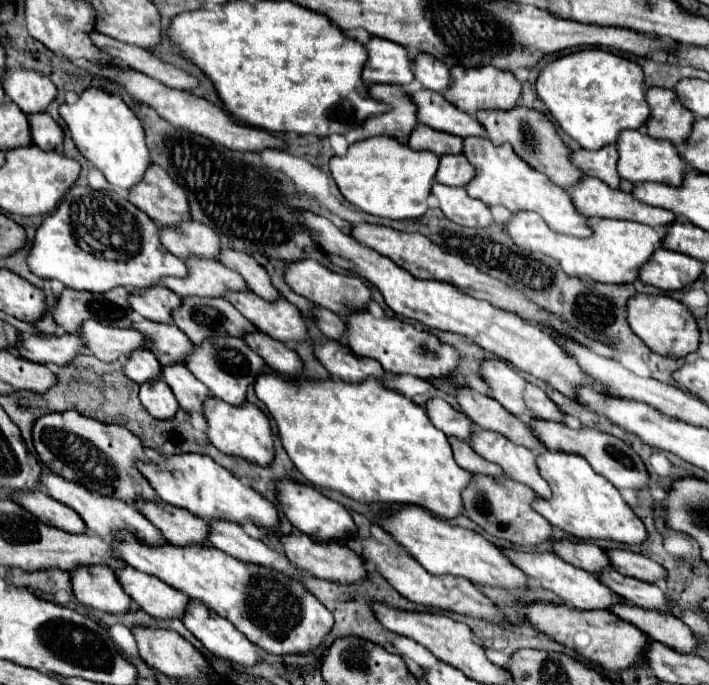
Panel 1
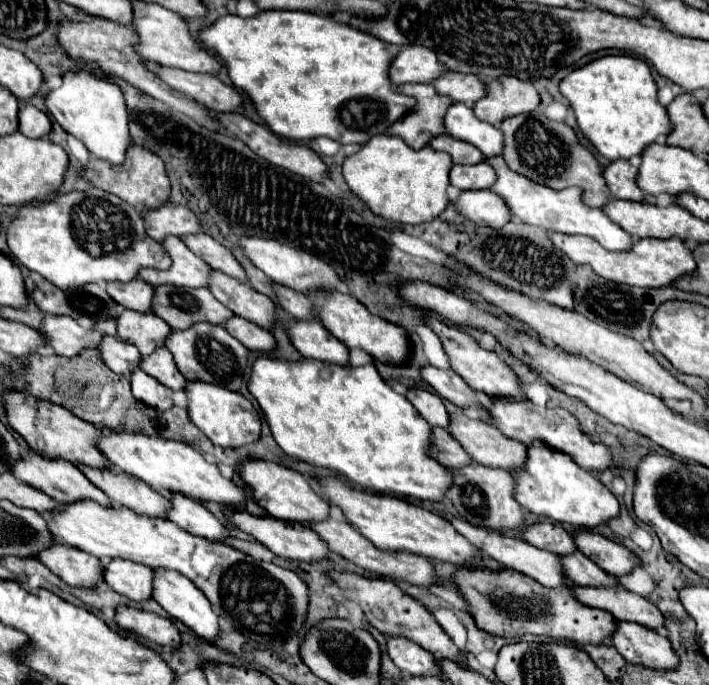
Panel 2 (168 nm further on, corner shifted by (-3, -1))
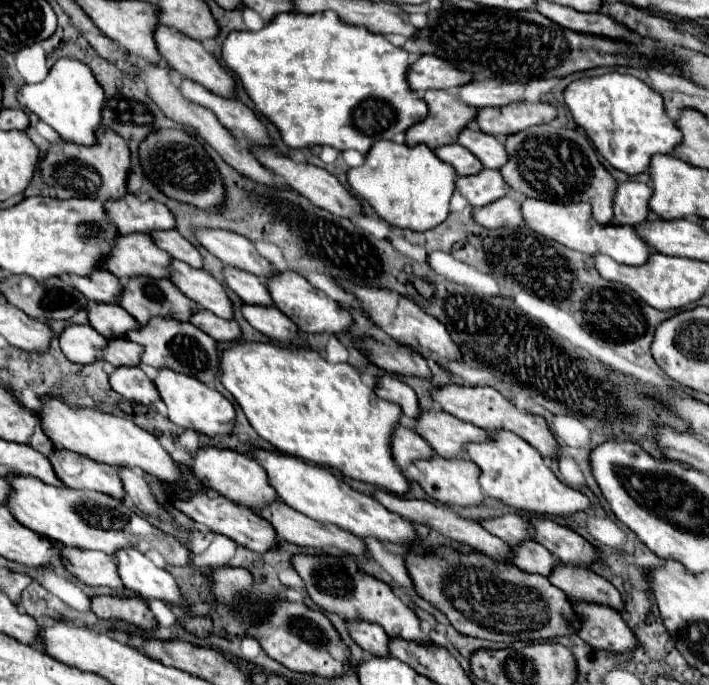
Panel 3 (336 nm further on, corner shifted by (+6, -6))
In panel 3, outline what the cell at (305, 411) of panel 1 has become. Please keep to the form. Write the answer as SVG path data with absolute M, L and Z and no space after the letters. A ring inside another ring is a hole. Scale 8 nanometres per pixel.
M234 342L220 358L220 382L240 404L250 426L272 446L284 454L292 454L306 462L336 468L352 480L372 484L392 494L406 494L408 482L398 470L392 450L390 436L398 424L402 410L394 402L386 402L368 388L360 374L350 364L330 364L312 348L278 346L274 342Z

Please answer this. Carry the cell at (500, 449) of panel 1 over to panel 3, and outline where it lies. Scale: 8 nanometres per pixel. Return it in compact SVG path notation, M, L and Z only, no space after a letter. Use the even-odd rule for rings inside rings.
M420 410L420 416L412 422L412 428L434 448L438 456L458 458L462 456L462 444L484 442L488 434L474 424L462 422L444 410Z

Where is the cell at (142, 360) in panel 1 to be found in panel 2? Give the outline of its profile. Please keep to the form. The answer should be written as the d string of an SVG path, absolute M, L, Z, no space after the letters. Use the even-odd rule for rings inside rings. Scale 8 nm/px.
M115 337L103 339L99 353L101 353L101 359L107 363L107 367L113 373L119 373L125 377L129 377L131 371L139 367L141 363L141 353L137 351L137 347L125 341L117 341Z

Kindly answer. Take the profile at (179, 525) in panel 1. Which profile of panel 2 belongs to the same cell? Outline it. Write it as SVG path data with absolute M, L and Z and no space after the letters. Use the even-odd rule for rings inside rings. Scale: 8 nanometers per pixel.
M79 465L79 469L87 475L91 483L95 483L105 495L115 503L123 507L131 507L131 511L139 515L151 515L167 519L167 511L171 509L171 501L163 497L161 493L147 487L147 483L127 475L117 473L113 469L91 469Z

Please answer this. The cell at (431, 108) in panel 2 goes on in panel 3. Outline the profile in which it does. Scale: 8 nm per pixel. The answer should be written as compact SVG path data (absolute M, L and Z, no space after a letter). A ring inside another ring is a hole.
M428 90L426 92L428 118L414 124L406 132L406 144L426 144L432 150L438 146L454 144L458 132L476 120L478 108L464 104L456 94L446 90Z

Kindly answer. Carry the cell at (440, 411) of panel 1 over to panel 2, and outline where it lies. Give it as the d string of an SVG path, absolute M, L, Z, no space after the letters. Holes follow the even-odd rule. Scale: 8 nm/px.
M411 389L407 393L407 399L413 403L413 407L423 415L423 419L431 425L431 427L449 427L449 413L445 411L445 405L441 401L439 395L429 393L429 391L421 391L421 389Z

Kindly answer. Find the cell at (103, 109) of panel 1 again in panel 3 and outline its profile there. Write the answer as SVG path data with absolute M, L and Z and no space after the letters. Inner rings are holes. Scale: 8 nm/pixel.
M56 60L44 82L20 86L16 98L22 108L34 112L38 118L50 124L66 142L88 146L96 142L96 128L100 126L100 112L104 104L104 90L94 80L90 68L80 60Z

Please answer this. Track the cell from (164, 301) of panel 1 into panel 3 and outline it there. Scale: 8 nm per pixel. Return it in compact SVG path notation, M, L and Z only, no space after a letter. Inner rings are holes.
M94 268L90 276L68 276L68 280L92 302L112 304L118 302L118 296L122 292L120 280L104 268Z

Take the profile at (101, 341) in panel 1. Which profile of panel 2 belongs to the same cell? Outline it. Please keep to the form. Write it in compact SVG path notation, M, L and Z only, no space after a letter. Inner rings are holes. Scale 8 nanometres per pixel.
M47 315L39 331L47 337L49 345L57 355L73 357L85 349L99 349L103 341L103 333L93 327L81 327L73 317L53 317Z

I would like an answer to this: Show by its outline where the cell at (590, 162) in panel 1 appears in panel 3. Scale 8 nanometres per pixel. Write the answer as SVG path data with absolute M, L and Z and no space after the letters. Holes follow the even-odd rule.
M624 182L618 184L614 196L614 216L618 224L638 226L648 218L648 200L652 196L652 188L642 182Z

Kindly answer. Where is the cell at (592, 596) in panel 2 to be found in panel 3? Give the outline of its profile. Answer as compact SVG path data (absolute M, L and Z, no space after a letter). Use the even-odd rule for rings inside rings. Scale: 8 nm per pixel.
M558 562L558 568L554 568L548 580L556 588L566 592L570 600L594 602L594 604L610 606L614 610L622 610L622 598L618 590L608 580L594 574L590 568Z

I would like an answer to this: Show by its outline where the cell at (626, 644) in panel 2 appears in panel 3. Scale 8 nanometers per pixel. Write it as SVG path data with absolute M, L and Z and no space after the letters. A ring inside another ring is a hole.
M574 604L572 608L580 620L576 634L594 648L608 652L628 652L636 646L634 634L622 620L620 612L614 608L604 608L602 604Z

